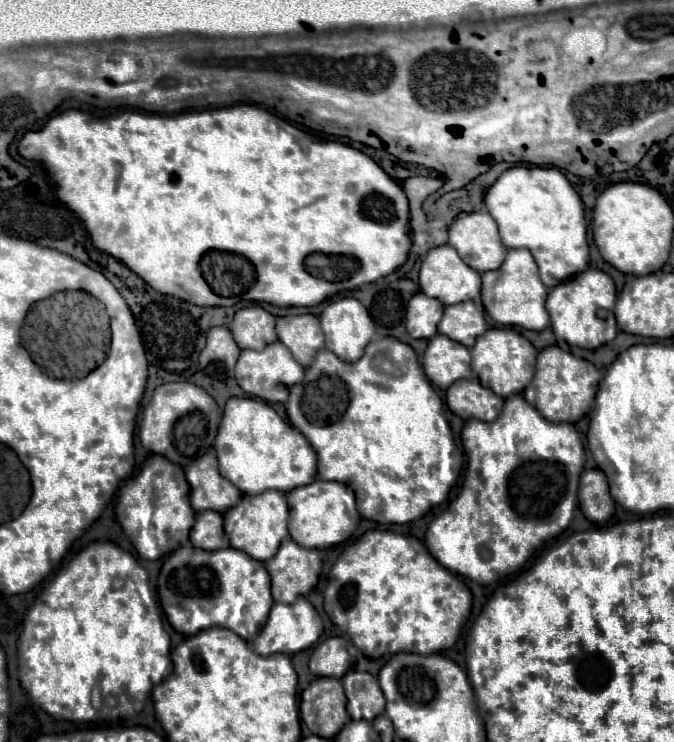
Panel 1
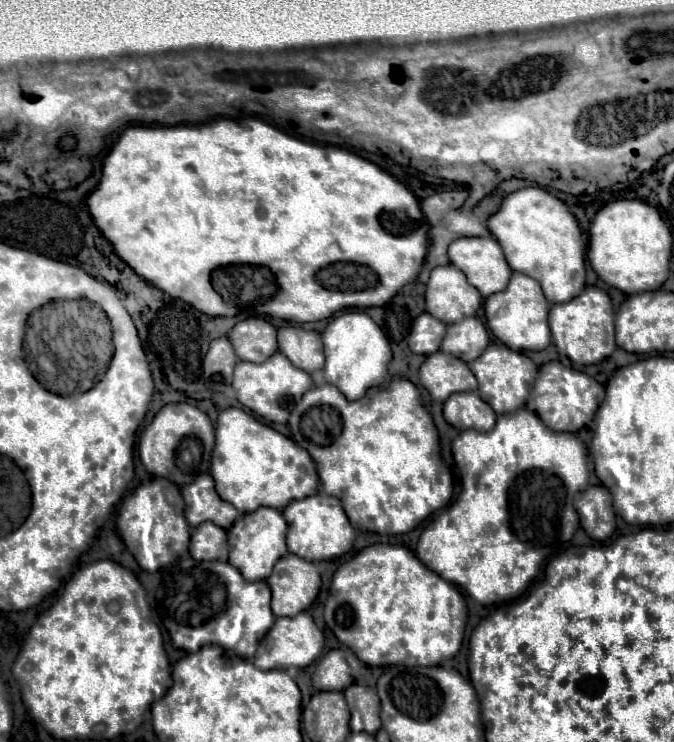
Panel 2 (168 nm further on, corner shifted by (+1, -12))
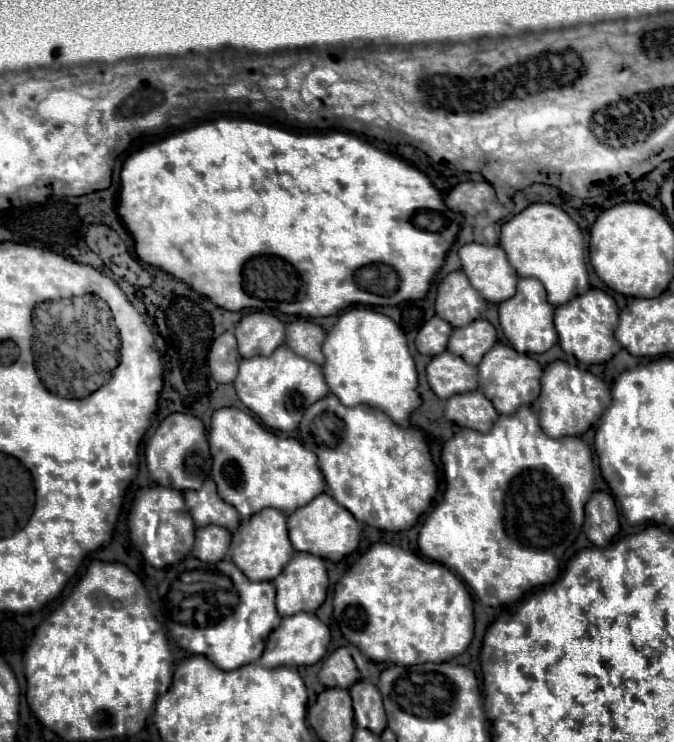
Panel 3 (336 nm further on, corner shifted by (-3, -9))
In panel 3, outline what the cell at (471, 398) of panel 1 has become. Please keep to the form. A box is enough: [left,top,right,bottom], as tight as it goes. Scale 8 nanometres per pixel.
[445,391,499,433]

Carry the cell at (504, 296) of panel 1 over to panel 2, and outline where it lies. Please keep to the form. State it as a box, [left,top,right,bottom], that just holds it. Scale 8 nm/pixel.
[485,272,551,352]

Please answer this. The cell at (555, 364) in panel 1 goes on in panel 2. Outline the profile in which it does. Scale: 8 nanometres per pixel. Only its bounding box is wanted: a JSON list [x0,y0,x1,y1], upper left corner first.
[531,362,605,432]

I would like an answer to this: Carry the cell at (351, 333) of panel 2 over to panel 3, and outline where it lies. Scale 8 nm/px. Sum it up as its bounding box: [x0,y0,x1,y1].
[323,309,421,425]

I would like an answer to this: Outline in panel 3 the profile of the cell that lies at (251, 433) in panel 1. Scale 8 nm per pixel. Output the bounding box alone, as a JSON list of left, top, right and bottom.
[209,409,325,517]

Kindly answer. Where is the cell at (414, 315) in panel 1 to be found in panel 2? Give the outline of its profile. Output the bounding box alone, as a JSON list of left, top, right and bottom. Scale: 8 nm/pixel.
[409,314,445,354]

